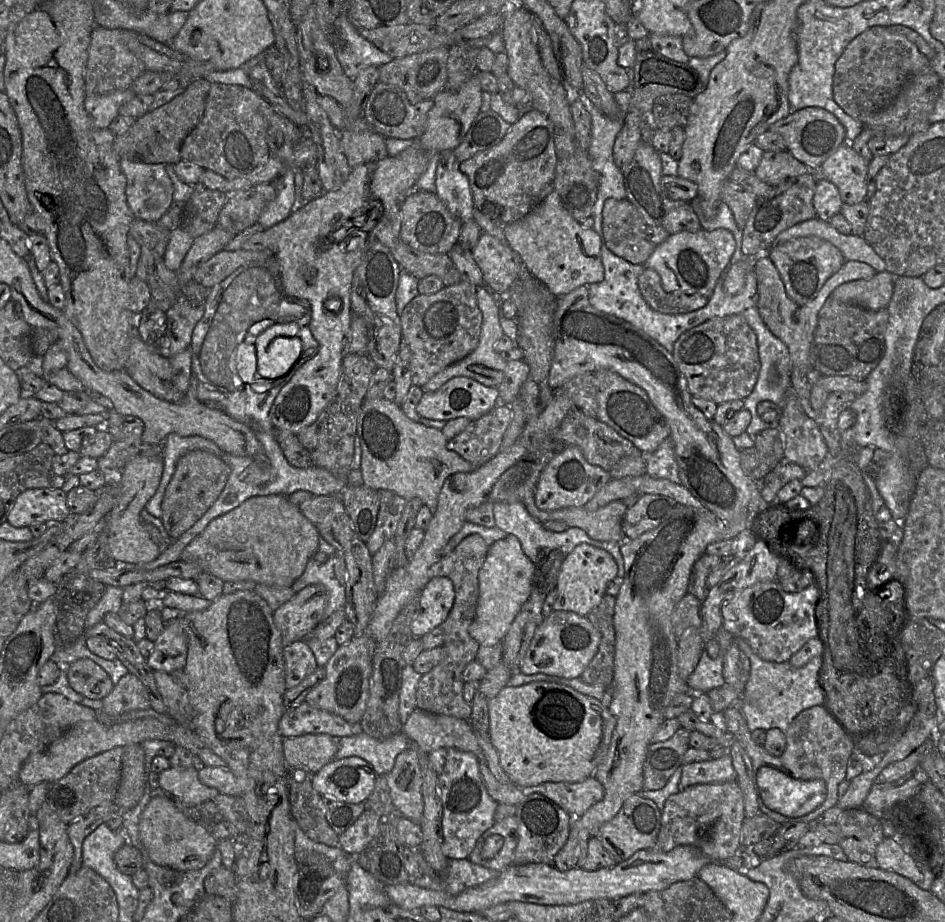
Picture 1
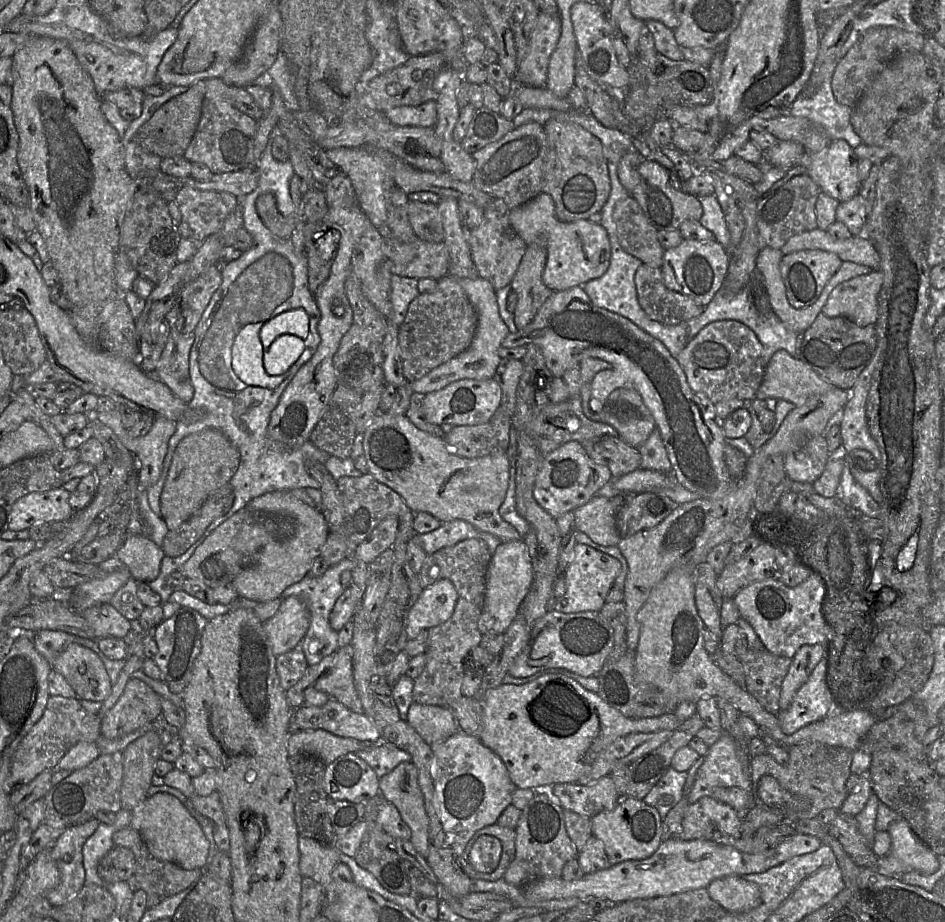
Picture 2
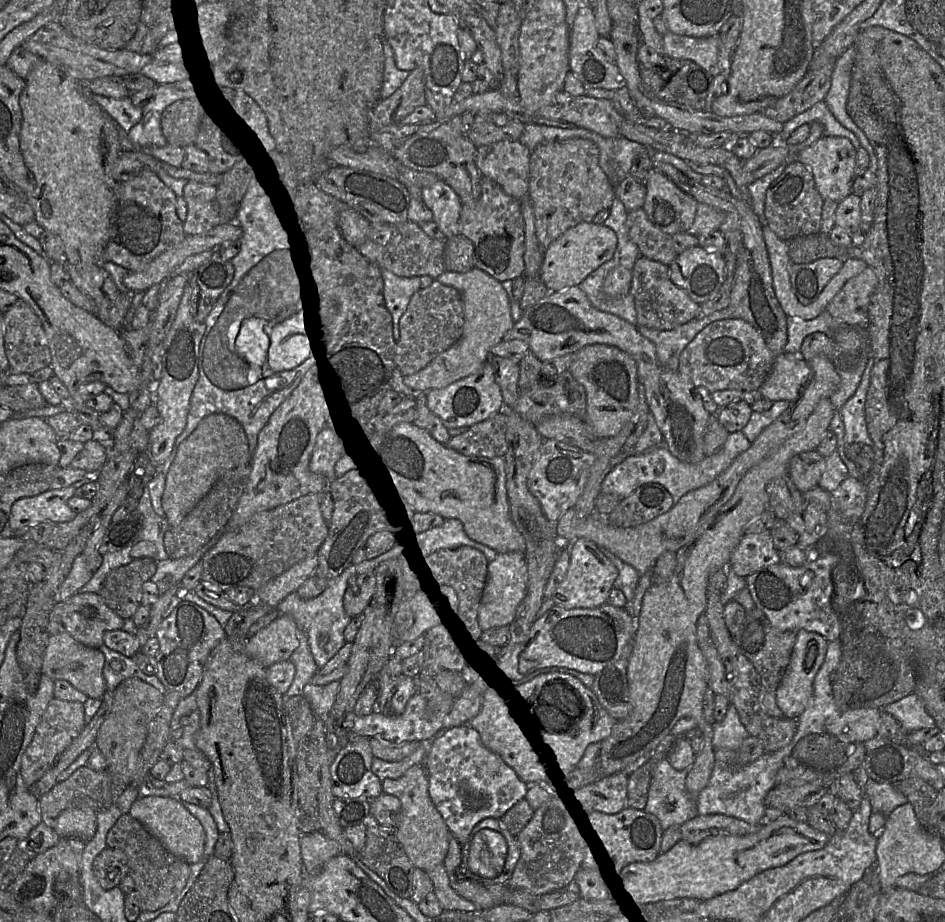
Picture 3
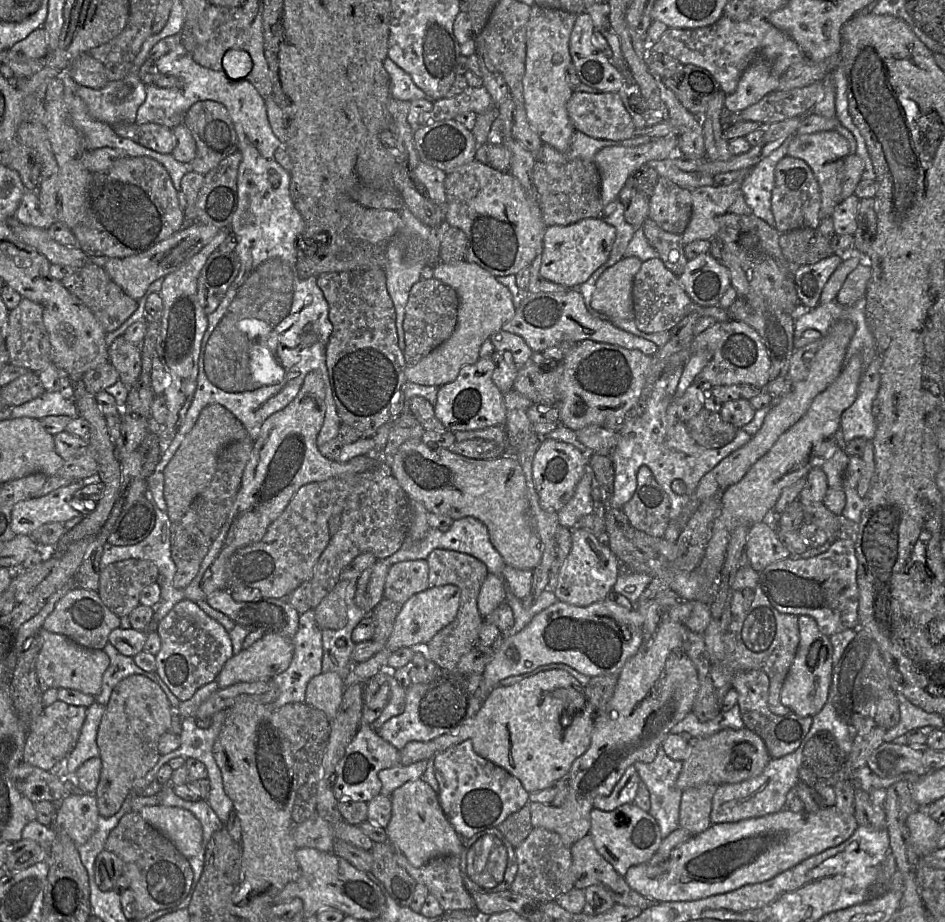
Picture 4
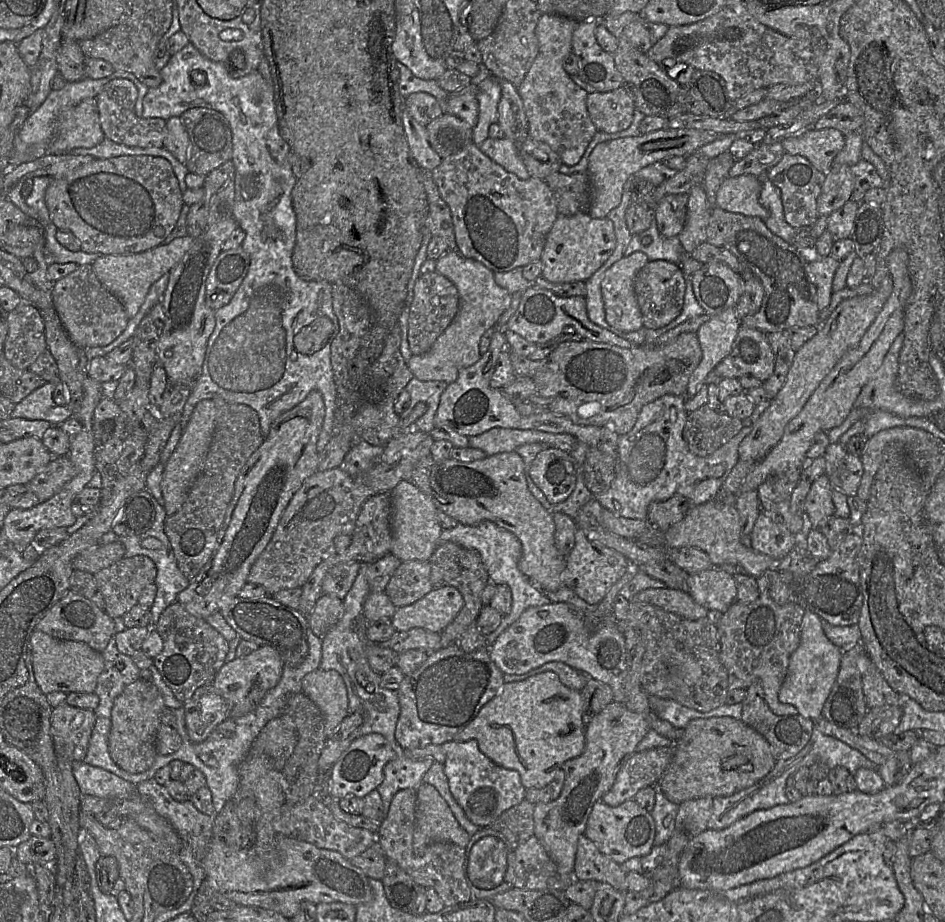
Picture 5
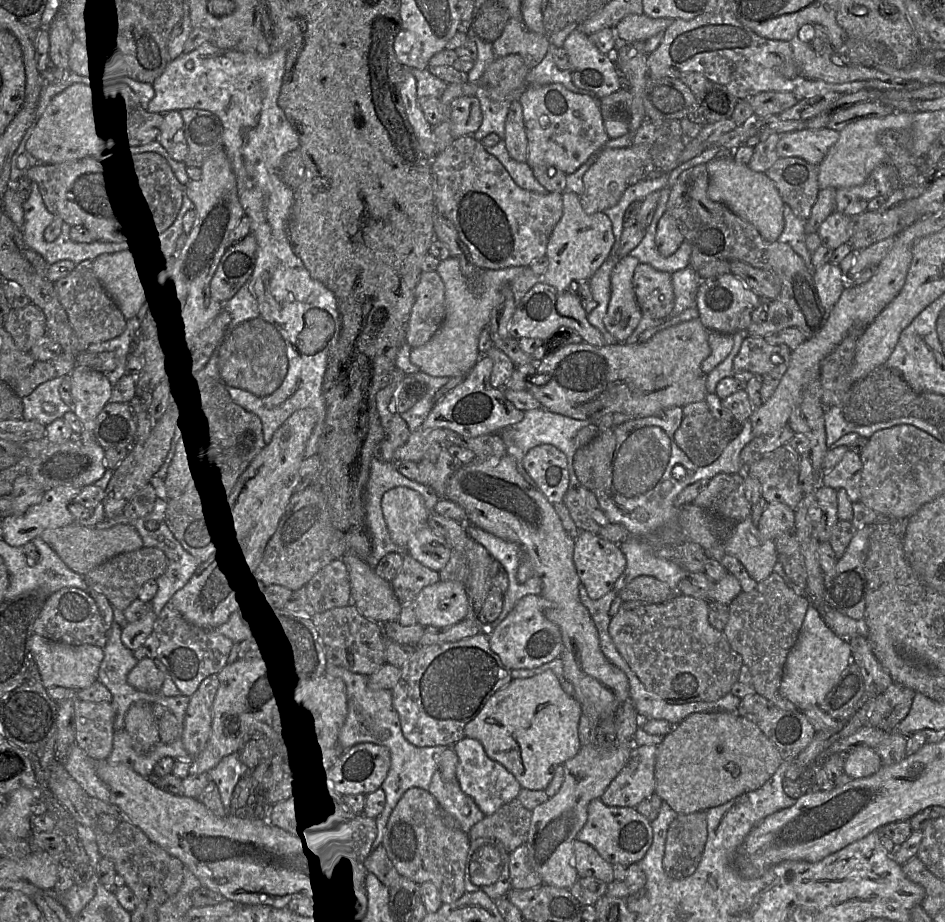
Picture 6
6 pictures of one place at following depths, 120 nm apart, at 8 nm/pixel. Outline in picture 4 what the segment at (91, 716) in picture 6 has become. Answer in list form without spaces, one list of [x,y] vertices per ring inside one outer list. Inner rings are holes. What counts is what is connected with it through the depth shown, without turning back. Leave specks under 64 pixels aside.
[[[58,699],[45,707],[27,733],[23,761],[45,771],[62,767],[77,744],[85,719],[86,708],[83,706],[70,705]]]

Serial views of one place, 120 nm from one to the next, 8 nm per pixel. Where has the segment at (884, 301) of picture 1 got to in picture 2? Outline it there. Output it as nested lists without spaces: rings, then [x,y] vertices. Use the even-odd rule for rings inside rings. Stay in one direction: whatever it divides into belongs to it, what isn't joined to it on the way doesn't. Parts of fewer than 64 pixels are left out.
[[[880,270],[844,281],[831,291],[822,311],[826,316],[845,317],[859,326],[875,324],[882,284]]]

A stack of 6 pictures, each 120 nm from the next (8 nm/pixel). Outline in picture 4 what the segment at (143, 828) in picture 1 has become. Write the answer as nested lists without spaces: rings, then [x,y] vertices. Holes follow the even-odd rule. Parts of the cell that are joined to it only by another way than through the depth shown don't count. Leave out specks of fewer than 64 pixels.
[[[157,804],[145,806],[138,813],[166,836],[185,858],[190,859],[198,854],[202,842],[202,826],[190,811]]]

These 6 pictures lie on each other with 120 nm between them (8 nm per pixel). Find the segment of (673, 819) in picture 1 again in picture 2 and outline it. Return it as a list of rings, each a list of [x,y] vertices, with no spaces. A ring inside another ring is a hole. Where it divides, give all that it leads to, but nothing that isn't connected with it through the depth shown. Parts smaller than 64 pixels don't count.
[[[704,796],[687,807],[681,829],[673,838],[712,840],[715,832],[740,838],[741,823],[742,815],[731,806]]]

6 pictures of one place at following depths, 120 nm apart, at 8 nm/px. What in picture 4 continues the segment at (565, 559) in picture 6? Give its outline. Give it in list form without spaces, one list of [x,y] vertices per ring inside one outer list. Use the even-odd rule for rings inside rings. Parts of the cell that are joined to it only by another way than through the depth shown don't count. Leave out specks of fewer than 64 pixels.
[[[422,440],[408,441],[393,456],[389,472],[410,501],[423,504],[428,512],[453,520],[471,516],[483,522],[507,565],[533,570],[540,563],[542,543],[530,523],[525,476],[515,457],[471,459],[446,448],[429,447]]]

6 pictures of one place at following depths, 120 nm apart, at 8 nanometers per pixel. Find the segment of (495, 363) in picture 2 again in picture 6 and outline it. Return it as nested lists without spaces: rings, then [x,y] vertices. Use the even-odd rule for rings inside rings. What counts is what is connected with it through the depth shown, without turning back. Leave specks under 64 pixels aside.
[[[454,257],[441,260],[436,269],[445,286],[445,318],[435,335],[424,345],[411,349],[411,362],[419,371],[434,377],[466,376],[480,357],[480,333],[490,323],[491,312],[499,303],[500,289],[488,284],[473,288],[463,276],[459,261]]]

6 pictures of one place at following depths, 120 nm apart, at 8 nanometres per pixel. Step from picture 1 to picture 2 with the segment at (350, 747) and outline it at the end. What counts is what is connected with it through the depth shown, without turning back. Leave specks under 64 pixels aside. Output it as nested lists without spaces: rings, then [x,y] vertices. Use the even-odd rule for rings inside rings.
[[[385,740],[372,743],[373,745],[357,751],[355,754],[365,761],[379,778],[391,772],[401,762],[411,761],[409,753],[392,743]]]

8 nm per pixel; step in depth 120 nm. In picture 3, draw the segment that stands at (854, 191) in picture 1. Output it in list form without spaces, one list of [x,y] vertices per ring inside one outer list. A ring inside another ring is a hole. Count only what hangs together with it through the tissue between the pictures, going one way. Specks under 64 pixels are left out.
[[[822,136],[815,143],[803,149],[797,156],[811,171],[815,186],[823,199],[840,202],[852,192],[855,178],[856,149],[846,137]]]

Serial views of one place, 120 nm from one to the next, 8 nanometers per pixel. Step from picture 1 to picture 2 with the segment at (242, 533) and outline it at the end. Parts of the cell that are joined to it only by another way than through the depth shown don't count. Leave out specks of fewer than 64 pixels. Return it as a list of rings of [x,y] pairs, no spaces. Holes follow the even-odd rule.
[[[289,490],[273,491],[255,497],[248,507],[263,513],[283,514],[295,522],[290,536],[268,543],[258,554],[257,561],[242,569],[231,582],[239,596],[256,602],[267,602],[281,597],[288,587],[300,582],[309,573],[313,562],[320,556],[330,531],[320,510],[308,506]]]

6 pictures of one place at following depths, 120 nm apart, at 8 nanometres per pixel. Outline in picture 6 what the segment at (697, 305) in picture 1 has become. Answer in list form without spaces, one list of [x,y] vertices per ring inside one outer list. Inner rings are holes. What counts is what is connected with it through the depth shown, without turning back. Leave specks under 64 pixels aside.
[[[638,264],[633,275],[633,288],[642,312],[649,313],[655,319],[665,318],[672,313],[675,295],[671,276],[672,274],[658,271],[649,264]]]

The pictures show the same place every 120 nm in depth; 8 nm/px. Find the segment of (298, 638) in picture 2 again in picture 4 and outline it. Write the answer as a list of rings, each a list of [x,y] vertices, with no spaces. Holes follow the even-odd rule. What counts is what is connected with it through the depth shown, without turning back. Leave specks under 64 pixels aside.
[[[265,633],[260,640],[249,648],[242,649],[225,663],[216,678],[217,685],[219,689],[223,689],[237,683],[271,680],[289,667],[293,652],[294,646],[291,638],[277,633]]]

